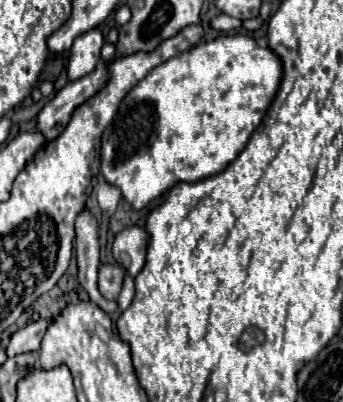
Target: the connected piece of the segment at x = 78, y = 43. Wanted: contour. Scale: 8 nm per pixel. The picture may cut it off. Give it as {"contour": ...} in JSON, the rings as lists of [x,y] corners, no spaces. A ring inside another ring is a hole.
{"contour":[[[90,29],[88,33],[76,37],[68,59],[68,77],[72,81],[88,75],[96,67],[96,63],[100,61],[102,45],[104,45],[104,37],[100,29]]]}

